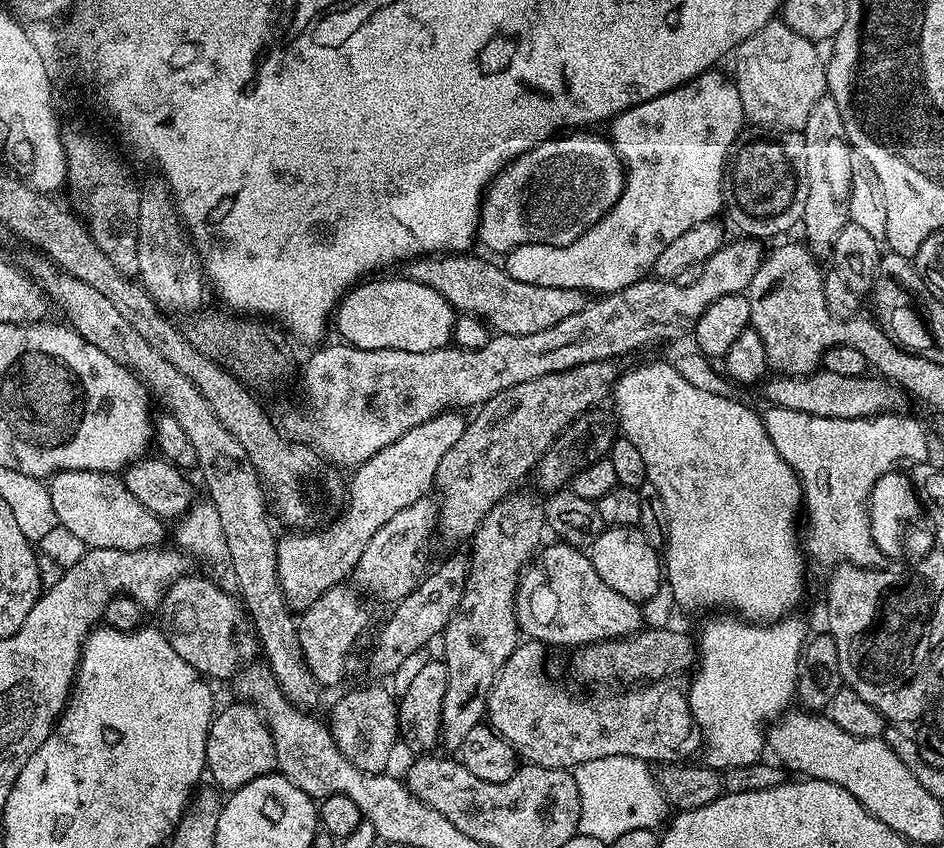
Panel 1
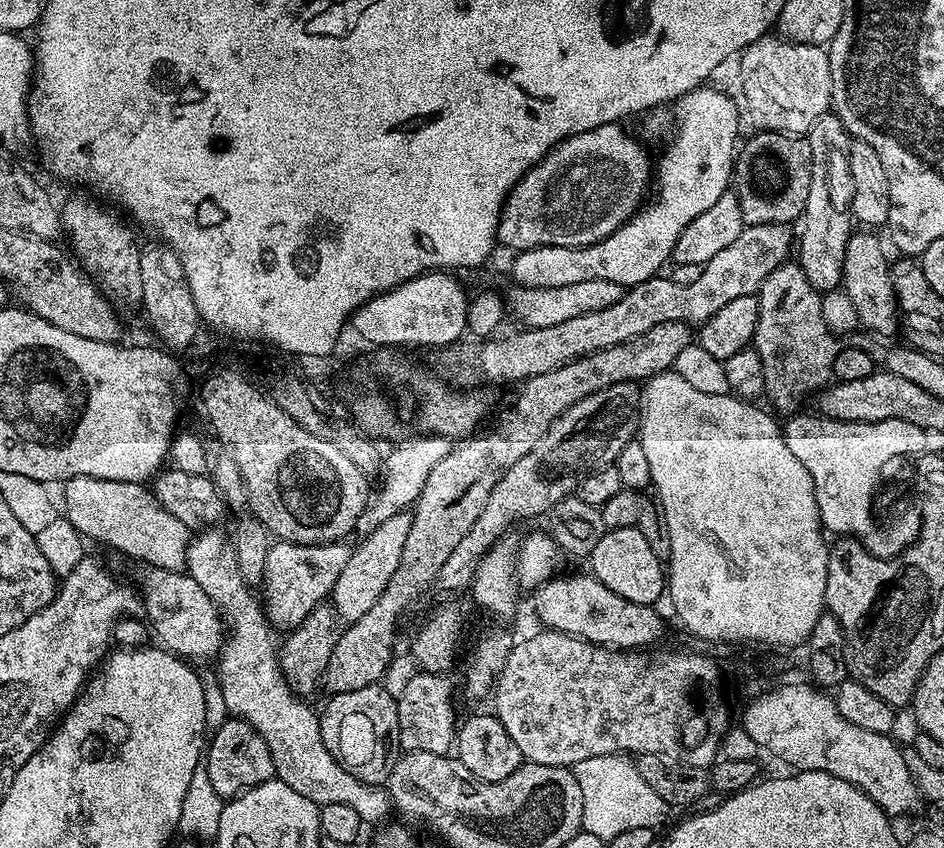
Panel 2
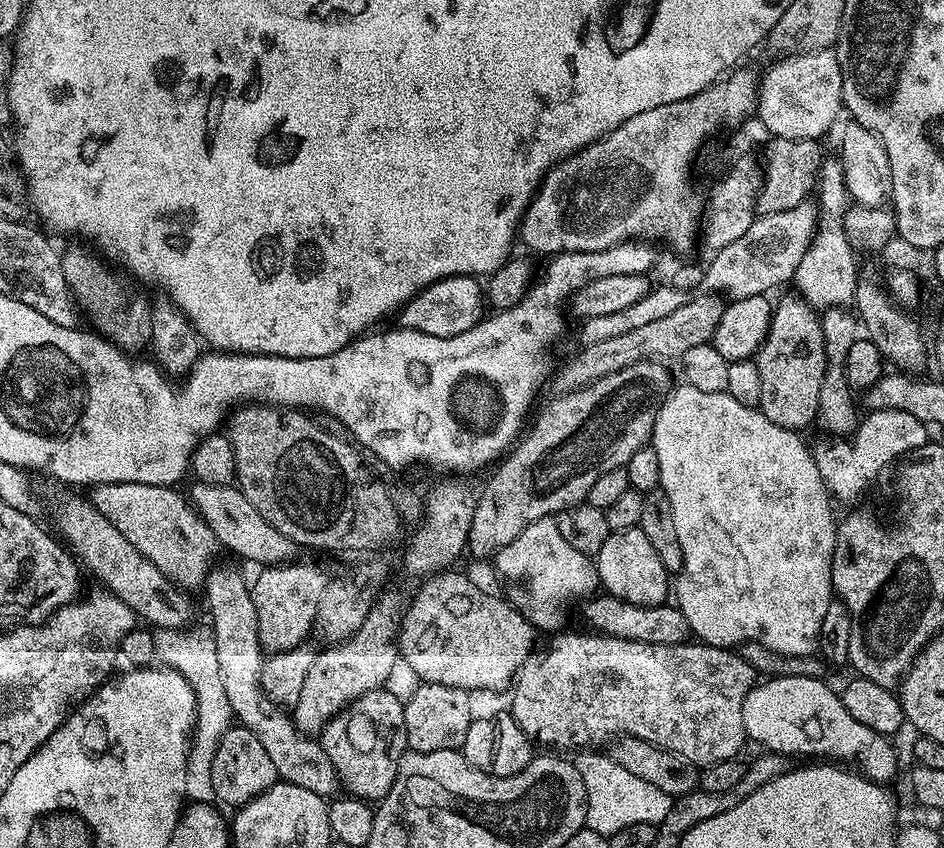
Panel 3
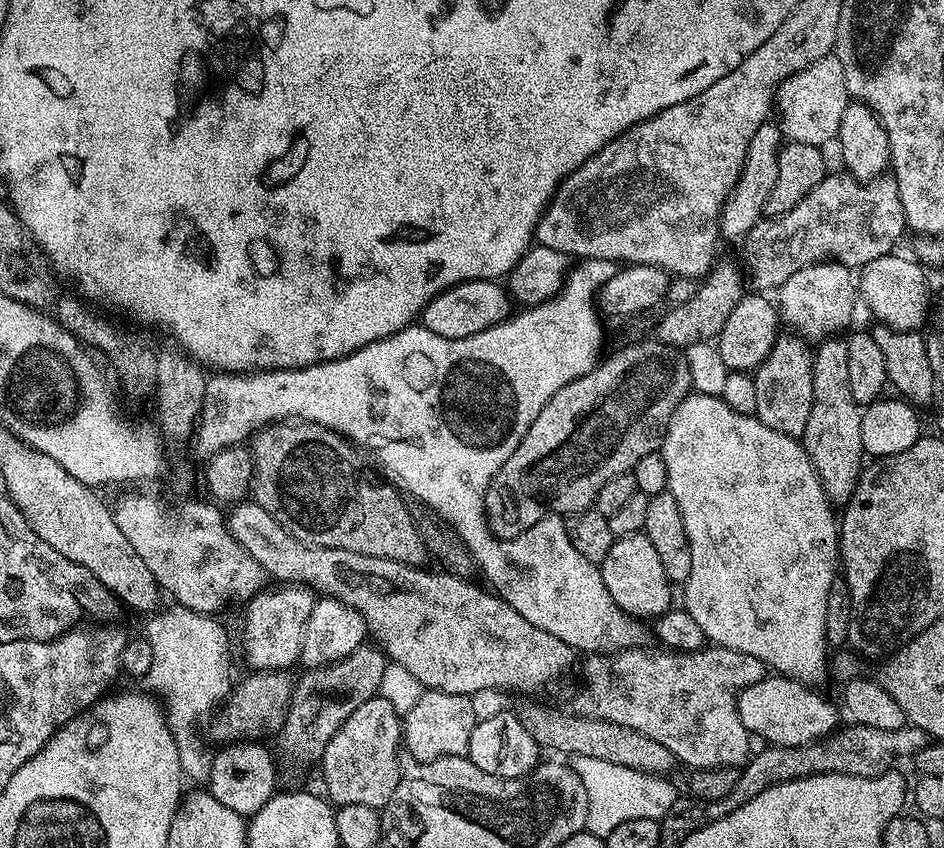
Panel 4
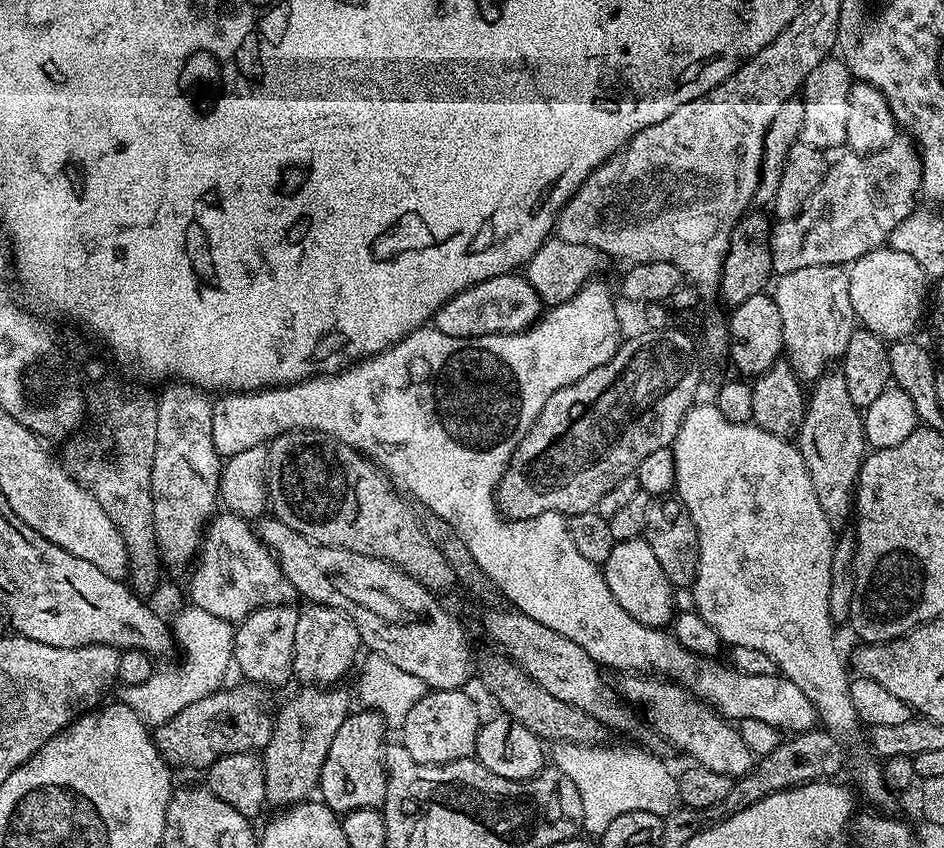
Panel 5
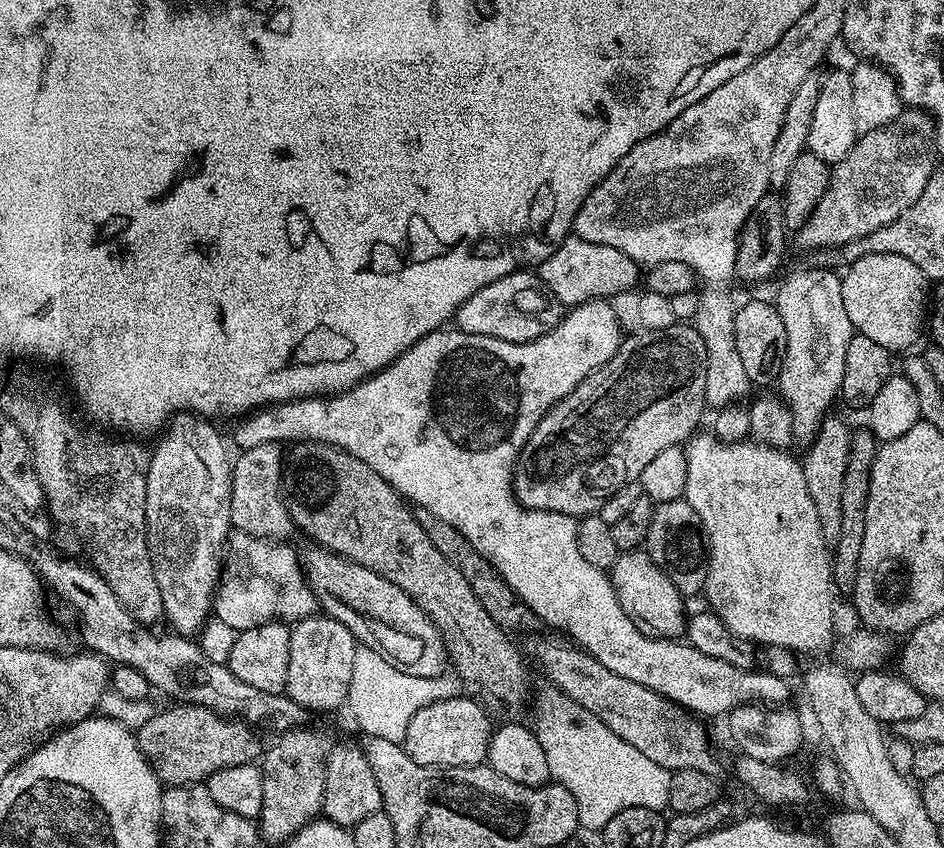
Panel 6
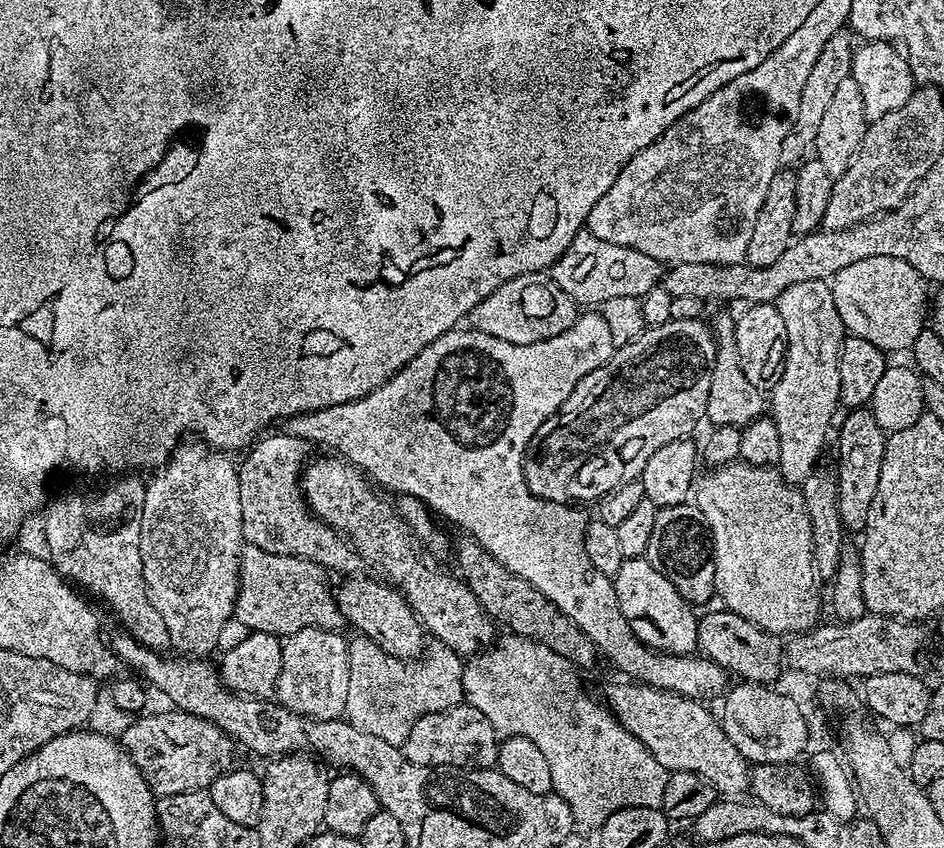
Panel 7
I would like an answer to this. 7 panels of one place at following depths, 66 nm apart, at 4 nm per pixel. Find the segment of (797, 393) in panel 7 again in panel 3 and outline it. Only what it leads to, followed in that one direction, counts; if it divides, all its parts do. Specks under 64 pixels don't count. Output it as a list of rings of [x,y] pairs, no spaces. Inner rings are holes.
[[[825,159],[821,163],[814,196],[817,196],[815,199],[818,201],[816,234],[806,254],[802,254],[802,262],[798,262],[798,270],[794,277],[795,291],[811,308],[843,308],[853,303],[858,271],[856,272],[857,253],[844,233],[844,214],[850,207],[850,197],[844,181],[844,168],[840,165],[839,159]]]

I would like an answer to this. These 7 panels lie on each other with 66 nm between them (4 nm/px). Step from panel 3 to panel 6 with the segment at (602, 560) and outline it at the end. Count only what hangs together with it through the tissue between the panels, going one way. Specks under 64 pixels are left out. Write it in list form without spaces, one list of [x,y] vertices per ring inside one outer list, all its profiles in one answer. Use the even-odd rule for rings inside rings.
[[[647,551],[620,553],[610,570],[610,579],[622,610],[626,610],[626,618],[630,618],[642,634],[654,636],[657,640],[674,640],[685,635],[685,597],[680,595],[674,582],[662,574],[659,566],[648,557]]]

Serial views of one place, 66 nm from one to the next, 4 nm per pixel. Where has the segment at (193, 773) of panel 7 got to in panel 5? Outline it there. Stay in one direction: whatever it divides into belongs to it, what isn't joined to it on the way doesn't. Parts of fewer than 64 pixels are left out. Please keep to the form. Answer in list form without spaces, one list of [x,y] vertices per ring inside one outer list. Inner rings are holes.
[[[240,682],[237,688],[225,687],[211,696],[200,698],[186,706],[174,718],[155,729],[156,749],[169,765],[207,770],[226,754],[263,753],[270,742],[273,713],[264,709],[268,696],[263,687],[251,682]]]

